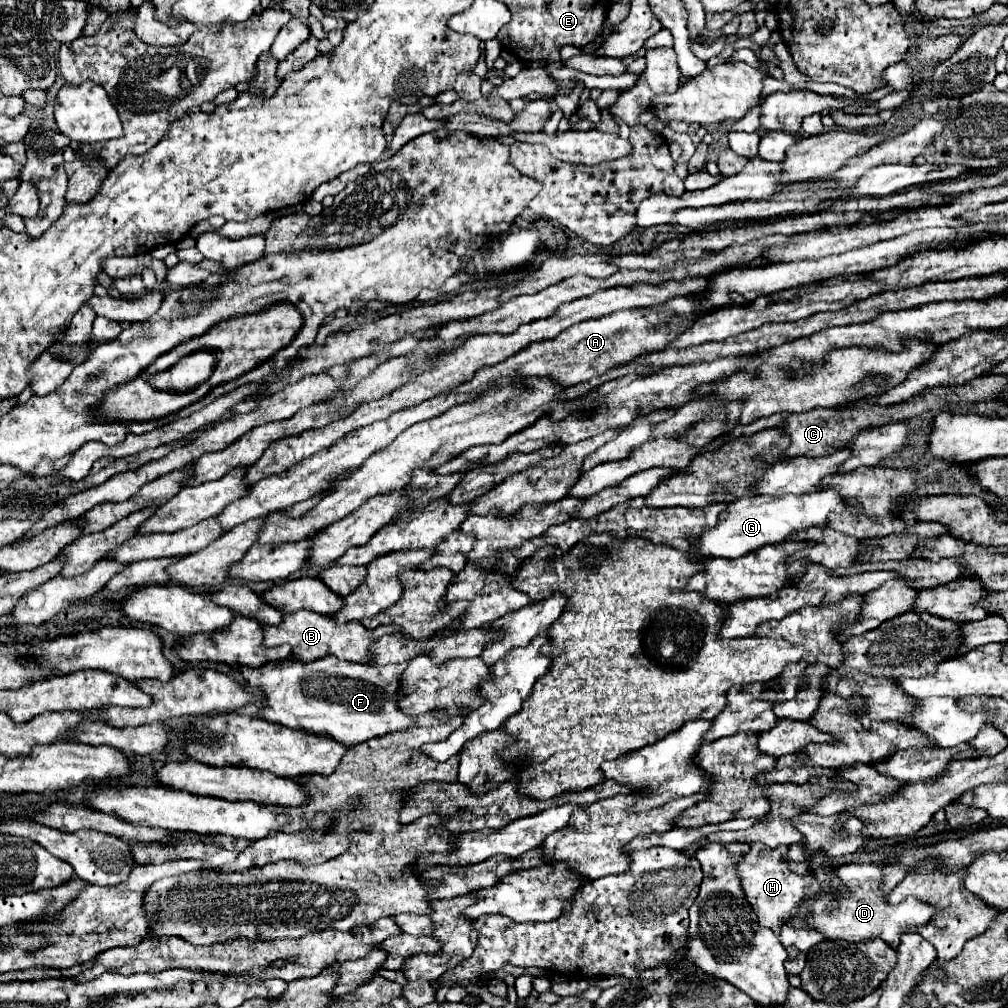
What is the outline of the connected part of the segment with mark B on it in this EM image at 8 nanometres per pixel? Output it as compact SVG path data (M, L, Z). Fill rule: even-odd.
M298 611L296 615L284 615L284 623L280 627L264 627L264 645L276 647L282 643L288 643L292 647L292 655L300 661L316 661L328 655L338 657L340 661L354 661L354 663L368 663L372 661L372 651L370 645L378 641L384 633L394 633L398 631L396 625L388 627L378 627L374 631L364 629L362 623L336 623L330 617L322 617L310 611Z

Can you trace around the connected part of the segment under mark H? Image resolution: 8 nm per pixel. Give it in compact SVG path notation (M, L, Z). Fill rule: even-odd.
M754 843L738 867L738 875L742 879L742 887L748 895L748 901L752 901L752 909L758 915L758 923L764 927L776 927L786 923L790 917L796 915L802 901L814 899L822 891L820 883L816 883L812 873L796 875L794 871L790 871L786 853L786 845L770 849L764 843Z

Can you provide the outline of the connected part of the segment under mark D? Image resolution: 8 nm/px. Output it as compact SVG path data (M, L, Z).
M850 863L838 867L838 879L842 881L842 887L846 885L846 895L838 903L832 903L832 897L826 895L814 903L812 915L808 917L808 923L826 935L826 939L844 939L852 943L864 943L870 939L882 939L892 949L900 945L900 935L906 931L918 931L918 927L930 923L936 915L936 909L930 903L924 903L916 897L906 897L898 905L888 905L886 895L882 891L882 879L884 873L878 865L872 863Z

